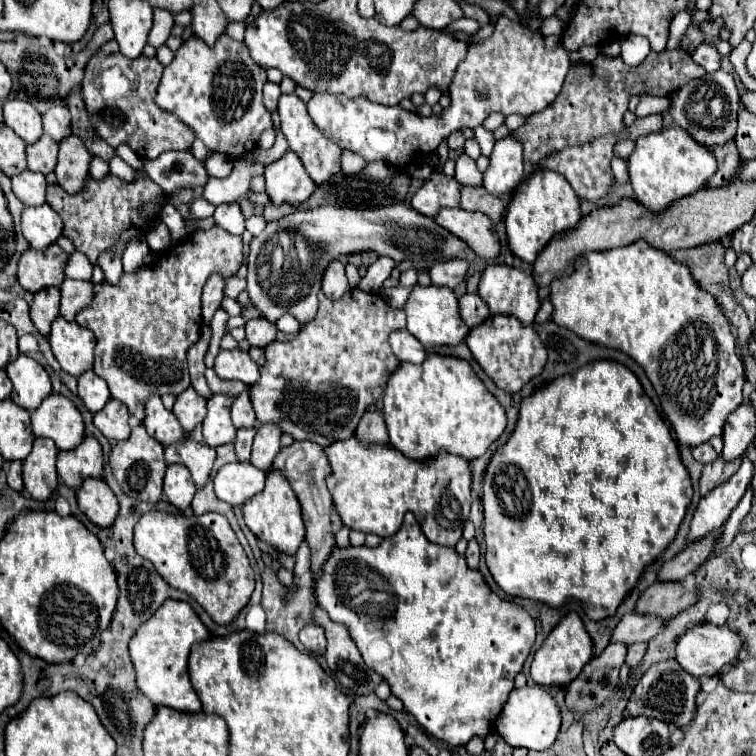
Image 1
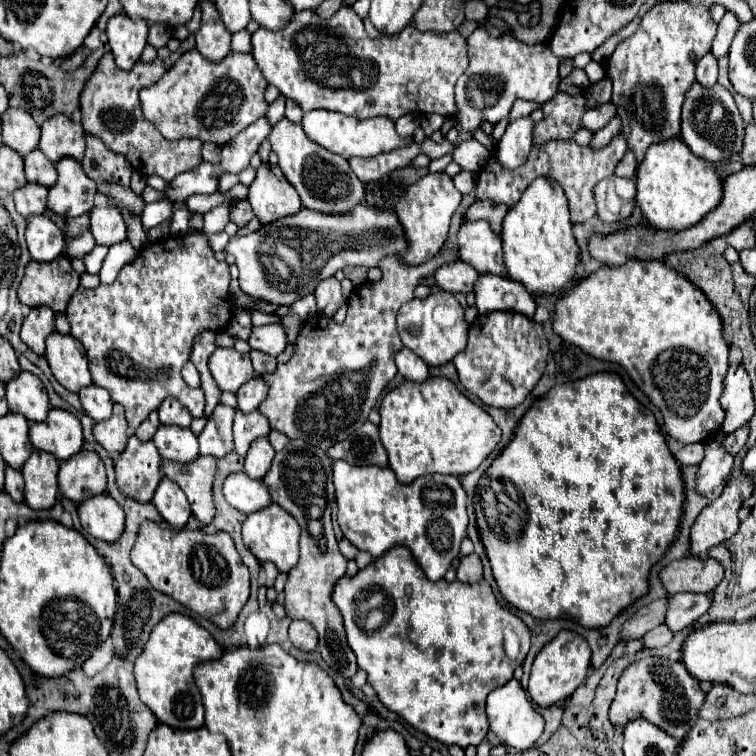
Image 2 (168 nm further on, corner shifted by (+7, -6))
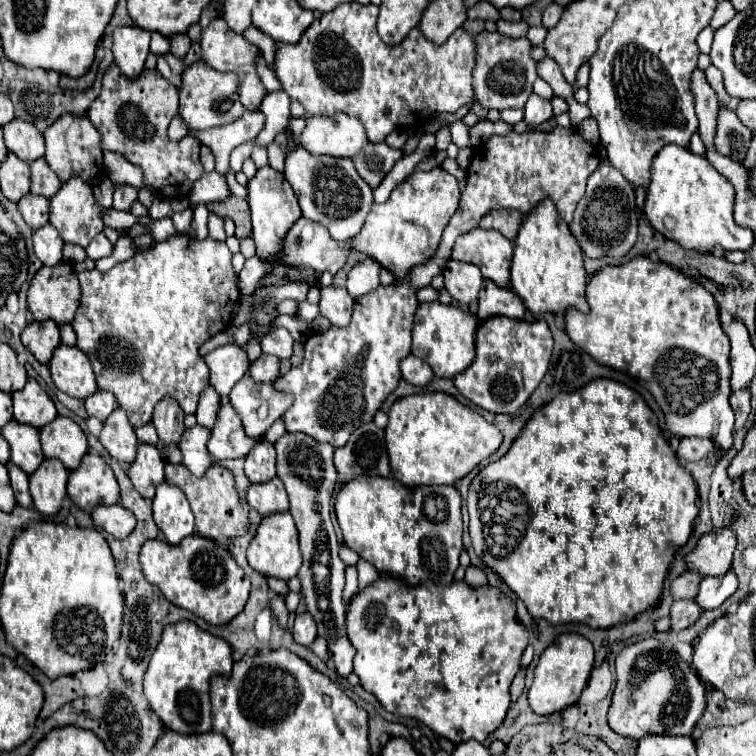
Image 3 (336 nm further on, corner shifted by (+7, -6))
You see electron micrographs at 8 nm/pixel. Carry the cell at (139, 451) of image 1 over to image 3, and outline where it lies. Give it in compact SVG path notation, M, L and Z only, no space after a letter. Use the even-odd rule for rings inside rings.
M138 444L136 460L128 468L128 478L142 498L152 500L156 486L164 482L164 458L152 444Z

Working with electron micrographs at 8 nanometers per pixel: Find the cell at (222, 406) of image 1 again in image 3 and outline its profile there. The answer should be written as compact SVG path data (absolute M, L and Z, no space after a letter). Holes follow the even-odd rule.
M230 404L220 406L216 424L210 430L210 440L208 440L210 456L214 460L240 458L240 456L246 456L254 444L256 442L252 442L252 440L248 440L248 436L244 436L244 428L242 428L240 418L236 416L234 408Z

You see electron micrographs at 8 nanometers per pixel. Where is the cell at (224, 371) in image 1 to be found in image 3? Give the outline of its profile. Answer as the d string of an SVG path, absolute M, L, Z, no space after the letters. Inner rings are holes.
M224 344L208 352L204 362L210 368L210 384L220 396L228 396L250 366L246 352L236 344Z

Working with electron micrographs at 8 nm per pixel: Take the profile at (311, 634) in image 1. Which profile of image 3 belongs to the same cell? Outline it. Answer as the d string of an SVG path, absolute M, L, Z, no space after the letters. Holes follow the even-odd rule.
M308 612L296 614L294 620L294 640L302 646L310 646L316 640L316 622Z

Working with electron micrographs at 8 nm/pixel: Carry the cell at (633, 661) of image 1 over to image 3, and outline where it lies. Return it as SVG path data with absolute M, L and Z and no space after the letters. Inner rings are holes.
M678 600L672 604L670 608L670 630L684 630L688 626L692 626L700 616L700 608L696 608L694 600Z

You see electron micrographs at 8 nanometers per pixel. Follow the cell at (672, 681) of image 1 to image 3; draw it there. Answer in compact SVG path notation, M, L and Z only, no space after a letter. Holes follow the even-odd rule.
M648 638L648 640L632 644L632 646L626 646L616 658L616 674L618 674L618 682L616 682L612 704L610 704L610 710L608 710L608 724L620 736L634 738L634 740L640 740L640 736L646 736L646 734L690 736L698 718L704 714L706 692L704 692L704 684L700 682L698 674L676 654L676 650L672 646L668 646L668 644L664 644L656 638ZM636 664L660 664L660 666L658 666L658 670L644 674L640 678L640 682L636 682L634 680L634 676L636 676L634 666Z

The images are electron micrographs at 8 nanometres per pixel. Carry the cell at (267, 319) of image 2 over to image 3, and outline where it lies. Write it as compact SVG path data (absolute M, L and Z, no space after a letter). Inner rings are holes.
M298 302L298 310L296 310L298 320L304 320L304 322L312 324L316 316L318 316L318 306L312 306L308 302Z

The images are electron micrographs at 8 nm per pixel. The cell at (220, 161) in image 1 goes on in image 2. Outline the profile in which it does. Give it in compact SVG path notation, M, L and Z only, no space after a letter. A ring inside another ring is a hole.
M224 173L218 181L218 191L226 192L239 183L238 175Z

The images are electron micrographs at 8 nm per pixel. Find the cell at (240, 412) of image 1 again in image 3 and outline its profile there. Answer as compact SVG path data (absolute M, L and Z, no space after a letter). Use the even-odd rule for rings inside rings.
M262 354L256 362L250 364L250 376L258 384L274 382L278 378L278 358Z

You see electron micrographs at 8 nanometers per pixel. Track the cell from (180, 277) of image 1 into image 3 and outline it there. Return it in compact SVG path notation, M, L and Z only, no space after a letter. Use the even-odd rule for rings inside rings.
M176 234L154 244L154 248L136 250L136 256L118 262L108 272L98 272L94 268L78 274L82 298L72 320L78 334L76 346L90 358L98 388L116 396L118 404L128 412L128 420L134 428L150 422L156 402L164 396L176 398L184 414L194 414L198 410L198 398L210 384L208 366L198 356L198 348L220 326L220 322L216 322L216 318L220 318L220 300L224 300L224 328L228 328L232 322L232 310L240 298L238 278L230 260L232 252L224 242L212 238L196 240L188 234Z

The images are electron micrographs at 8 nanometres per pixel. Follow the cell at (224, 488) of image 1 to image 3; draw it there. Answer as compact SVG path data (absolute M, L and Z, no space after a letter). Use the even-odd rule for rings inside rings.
M272 478L262 484L250 484L246 488L246 504L262 516L272 512L286 512L288 496L284 484L278 478Z

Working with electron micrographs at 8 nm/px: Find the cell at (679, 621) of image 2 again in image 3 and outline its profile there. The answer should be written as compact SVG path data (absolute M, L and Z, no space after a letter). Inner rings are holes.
M730 570L728 574L720 576L720 578L702 580L694 602L698 604L698 608L702 612L714 610L714 608L720 608L736 592L736 588L738 588L738 580L736 580L734 572Z

